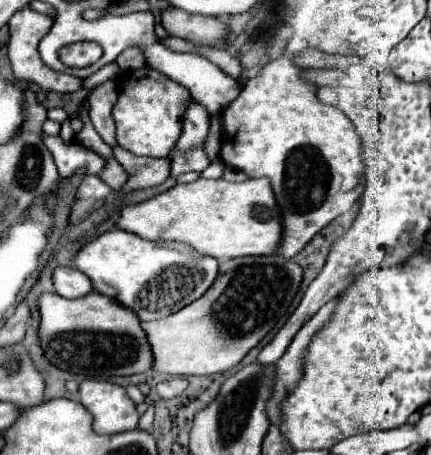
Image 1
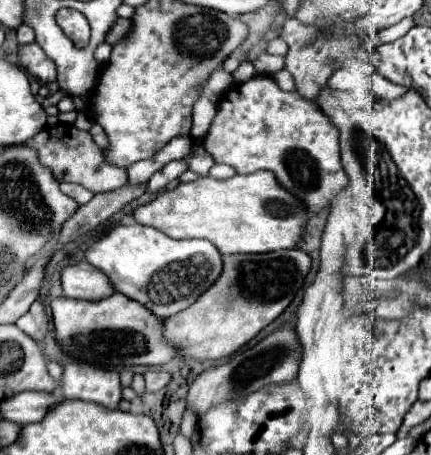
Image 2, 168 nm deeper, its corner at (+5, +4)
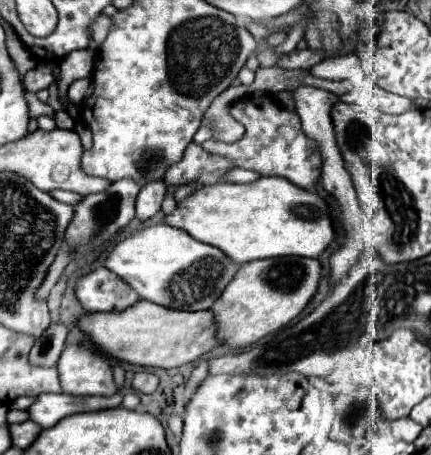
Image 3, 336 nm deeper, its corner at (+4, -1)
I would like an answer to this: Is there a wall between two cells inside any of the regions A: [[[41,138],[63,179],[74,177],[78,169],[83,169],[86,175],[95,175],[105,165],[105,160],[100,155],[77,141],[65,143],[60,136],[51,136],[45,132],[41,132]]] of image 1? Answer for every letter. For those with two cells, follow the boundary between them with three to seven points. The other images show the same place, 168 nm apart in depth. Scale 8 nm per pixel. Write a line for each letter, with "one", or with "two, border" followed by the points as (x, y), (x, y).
A: one

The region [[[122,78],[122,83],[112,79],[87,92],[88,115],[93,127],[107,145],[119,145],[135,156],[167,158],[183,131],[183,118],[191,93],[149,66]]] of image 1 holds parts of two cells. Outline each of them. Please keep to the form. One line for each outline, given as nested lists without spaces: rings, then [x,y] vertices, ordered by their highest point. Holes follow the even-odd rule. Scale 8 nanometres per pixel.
[[[143,66],[124,77],[124,81],[118,81],[118,100],[112,108],[112,118],[116,127],[116,142],[119,147],[127,149],[127,152],[140,157],[150,158],[167,158],[170,151],[175,147],[180,134],[183,131],[183,118],[185,117],[191,93],[183,85],[166,75],[150,68]]]
[[[112,79],[87,92],[86,98],[90,105],[88,115],[92,120],[91,123],[102,137],[101,139],[110,146],[117,145],[112,108],[117,103],[118,92],[118,81]]]

